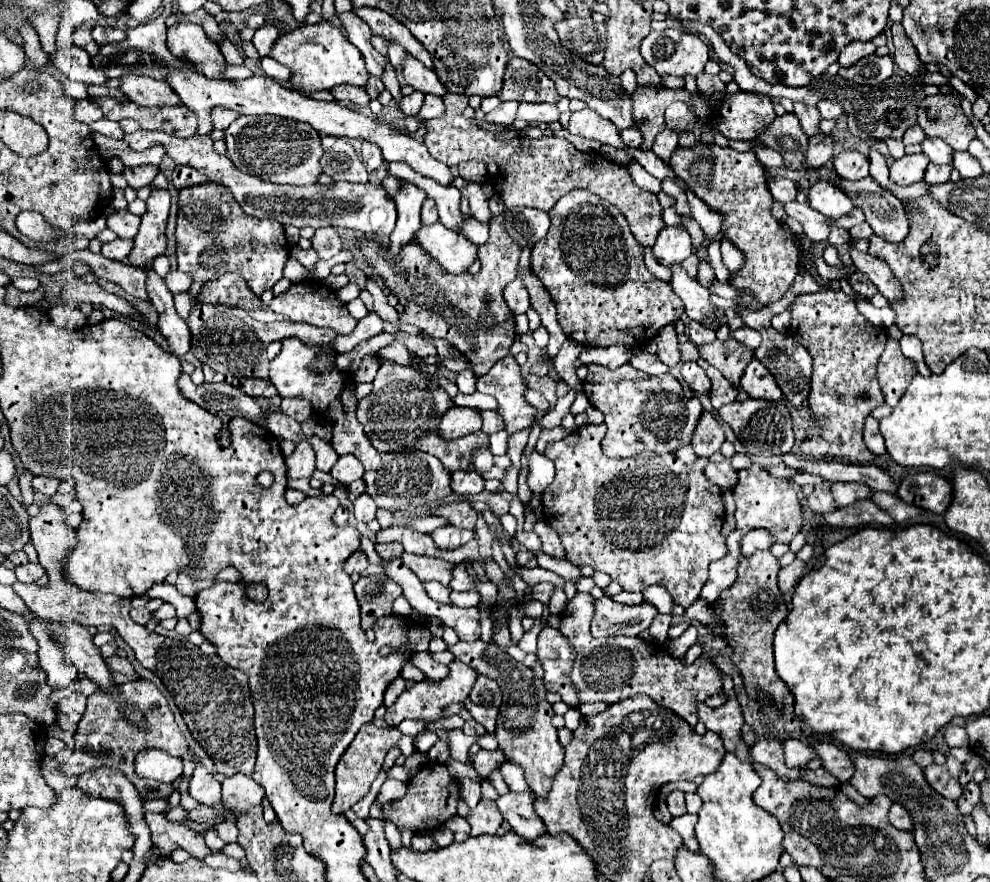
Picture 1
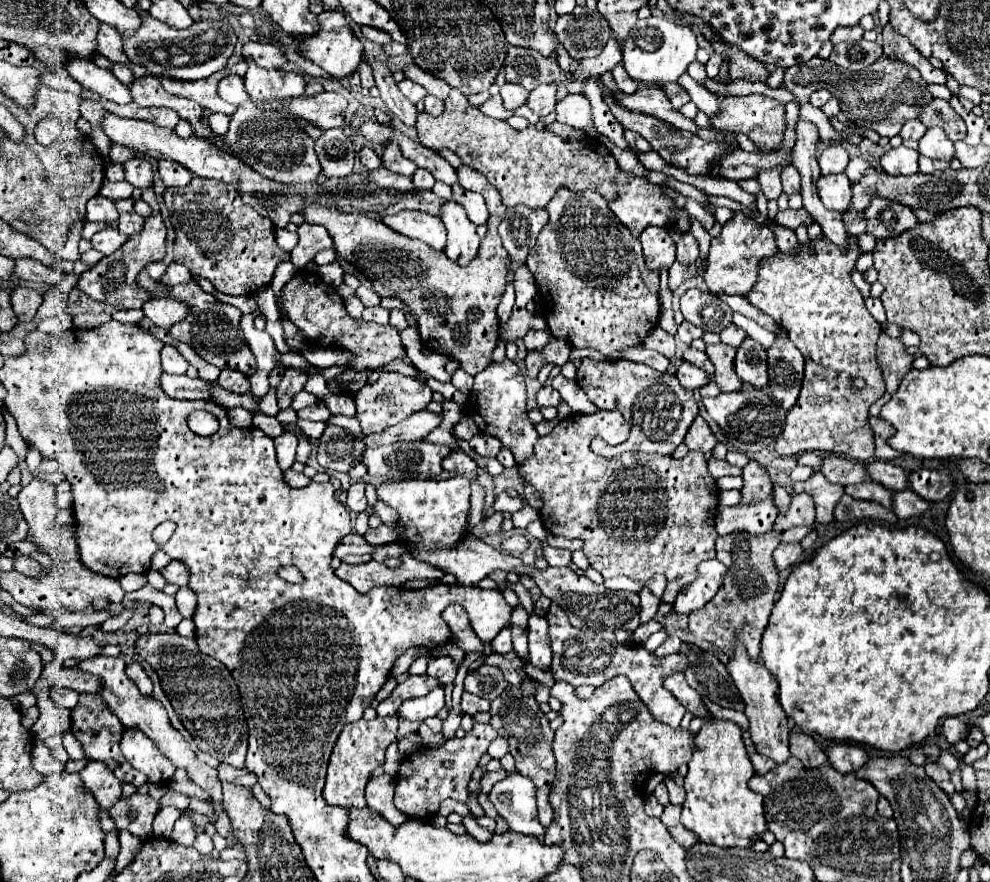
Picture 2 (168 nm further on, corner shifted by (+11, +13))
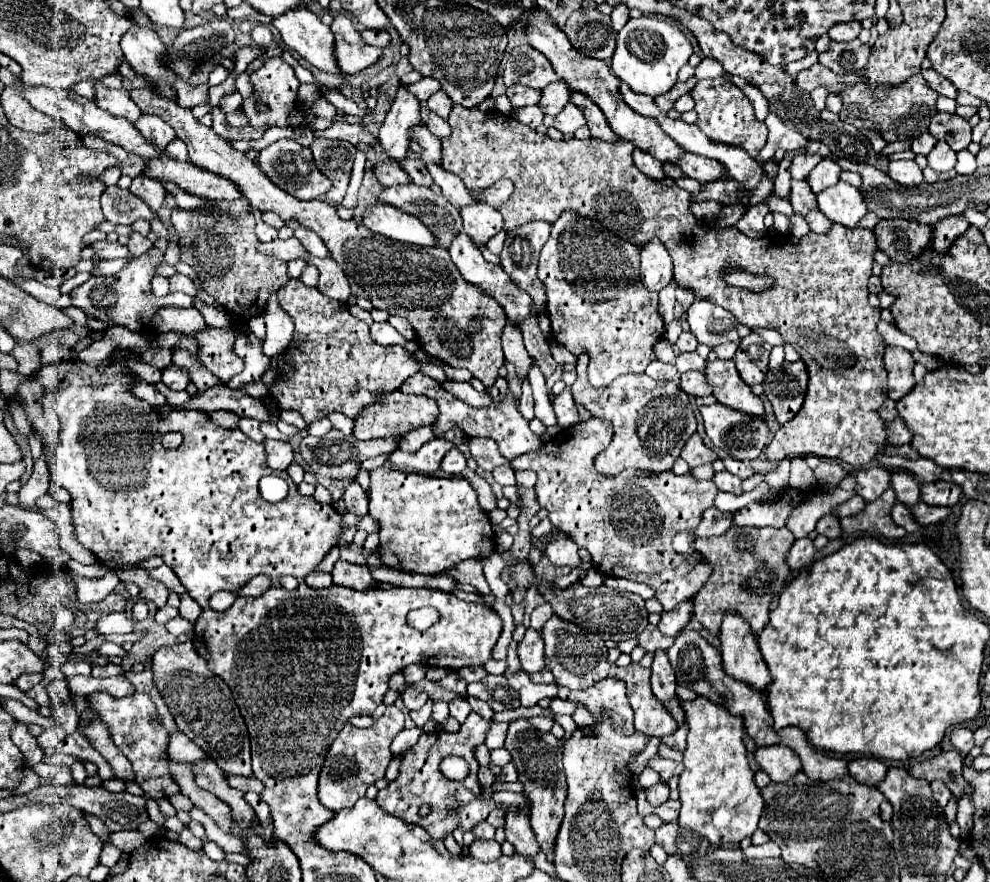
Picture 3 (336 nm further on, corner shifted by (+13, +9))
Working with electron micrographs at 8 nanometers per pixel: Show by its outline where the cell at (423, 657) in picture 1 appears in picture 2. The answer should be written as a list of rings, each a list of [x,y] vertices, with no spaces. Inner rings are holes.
[[[436,657],[428,665],[428,675],[430,677],[446,679],[446,681],[440,681],[442,685],[452,685],[452,681],[456,679],[456,673],[458,673],[458,663],[452,661],[450,657]]]

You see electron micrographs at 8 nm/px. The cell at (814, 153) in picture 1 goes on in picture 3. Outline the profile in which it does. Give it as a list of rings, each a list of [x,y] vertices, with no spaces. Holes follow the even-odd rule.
[[[686,153],[680,161],[678,167],[692,179],[706,183],[706,181],[716,181],[716,179],[728,179],[728,171],[726,167],[722,167],[722,163],[702,157],[702,155],[694,155],[694,153]]]

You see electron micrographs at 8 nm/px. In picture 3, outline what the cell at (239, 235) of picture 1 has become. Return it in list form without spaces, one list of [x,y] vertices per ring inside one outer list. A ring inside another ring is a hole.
[[[240,197],[236,201],[208,201],[208,203],[212,205],[214,213],[184,211],[180,207],[172,209],[172,225],[174,225],[174,229],[176,229],[178,237],[180,237],[180,241],[178,241],[178,245],[180,245],[180,261],[194,267],[202,287],[218,303],[222,303],[222,307],[228,309],[228,313],[236,319],[234,323],[238,327],[242,327],[242,323],[246,323],[250,317],[264,313],[264,305],[268,301],[268,295],[272,291],[280,289],[282,285],[286,285],[290,281],[290,275],[288,275],[288,269],[286,269],[286,261],[274,257],[274,255],[264,255],[264,253],[258,251],[260,239],[254,233],[256,219],[252,215],[250,203],[244,197]]]

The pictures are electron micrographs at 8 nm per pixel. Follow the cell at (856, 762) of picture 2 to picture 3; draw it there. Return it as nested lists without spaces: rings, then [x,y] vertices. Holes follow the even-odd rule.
[[[858,757],[848,763],[848,773],[856,777],[858,783],[866,785],[878,785],[884,779],[886,771],[888,771],[886,763],[874,757]]]

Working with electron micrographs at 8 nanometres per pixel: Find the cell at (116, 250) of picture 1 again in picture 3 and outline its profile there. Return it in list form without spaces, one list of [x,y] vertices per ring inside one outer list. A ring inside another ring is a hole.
[[[96,241],[92,243],[92,249],[98,259],[118,259],[118,257],[128,257],[128,247],[120,243],[110,243],[110,241]]]

